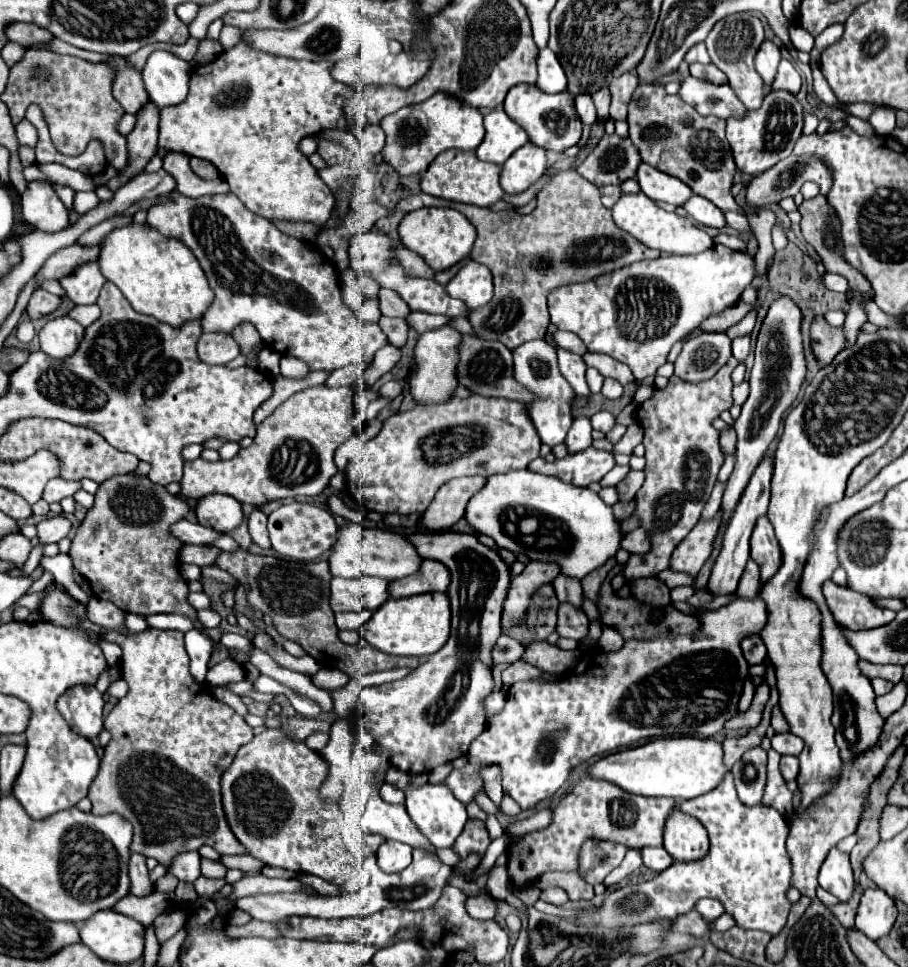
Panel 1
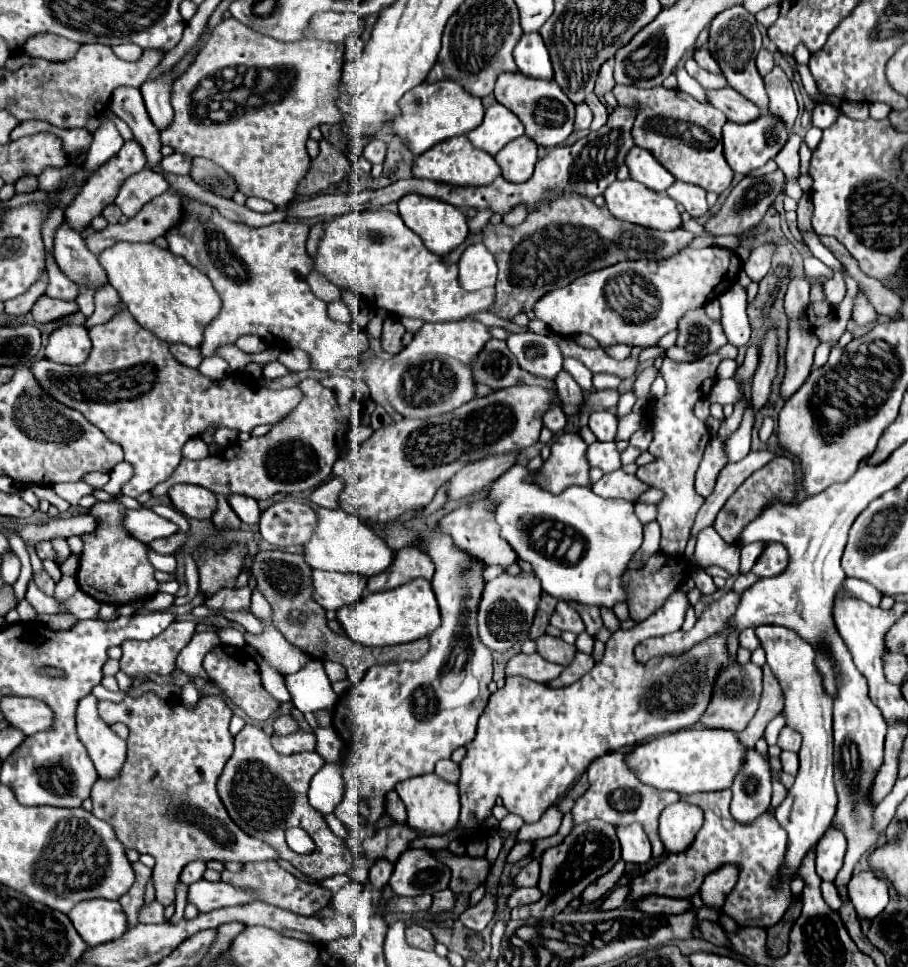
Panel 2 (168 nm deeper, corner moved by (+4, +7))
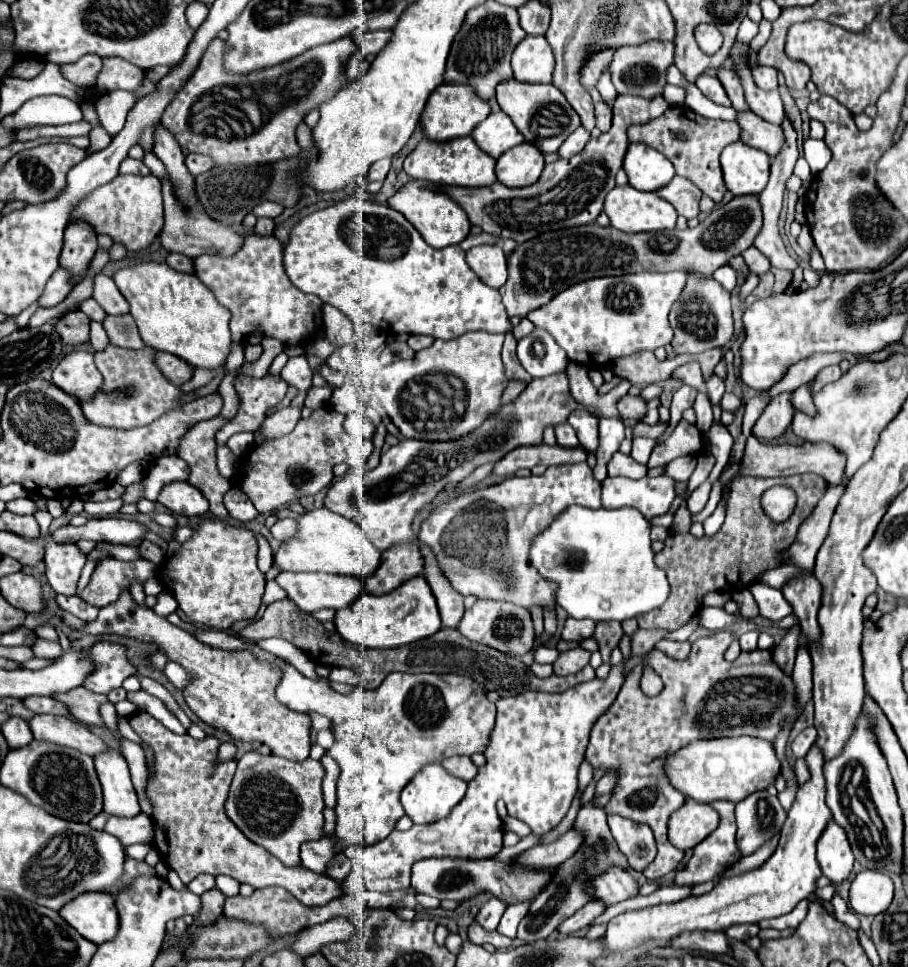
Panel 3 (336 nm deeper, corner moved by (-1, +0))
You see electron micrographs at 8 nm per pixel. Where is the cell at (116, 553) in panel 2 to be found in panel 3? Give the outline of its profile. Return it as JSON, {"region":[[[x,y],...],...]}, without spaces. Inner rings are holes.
{"region":[[[102,559],[86,585],[86,589],[80,593],[80,597],[94,607],[106,607],[114,599],[120,597],[122,589],[128,589],[134,579],[146,581],[154,577],[156,565],[144,559],[136,561],[120,561],[120,559]]]}

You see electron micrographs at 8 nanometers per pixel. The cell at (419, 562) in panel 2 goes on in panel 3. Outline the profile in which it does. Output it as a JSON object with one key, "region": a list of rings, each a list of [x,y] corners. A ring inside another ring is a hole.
{"region":[[[396,543],[394,549],[382,553],[382,563],[378,571],[364,581],[364,591],[372,595],[384,595],[402,585],[404,581],[420,575],[424,569],[422,553],[418,553],[416,543]]]}

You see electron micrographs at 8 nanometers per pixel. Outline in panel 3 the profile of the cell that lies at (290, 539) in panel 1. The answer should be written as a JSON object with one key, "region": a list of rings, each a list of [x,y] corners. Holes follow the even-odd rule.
{"region":[[[278,519],[272,527],[270,527],[272,535],[278,539],[278,541],[286,541],[290,539],[294,533],[296,533],[296,519]]]}

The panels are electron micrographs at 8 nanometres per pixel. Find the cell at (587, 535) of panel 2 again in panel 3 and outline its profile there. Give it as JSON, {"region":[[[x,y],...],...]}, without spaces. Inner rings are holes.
{"region":[[[572,505],[534,539],[530,549],[530,561],[544,579],[558,583],[558,605],[566,609],[568,615],[574,619],[624,621],[658,609],[670,595],[668,577],[654,563],[654,551],[650,549],[650,523],[642,517],[640,511],[632,507],[592,511]]]}

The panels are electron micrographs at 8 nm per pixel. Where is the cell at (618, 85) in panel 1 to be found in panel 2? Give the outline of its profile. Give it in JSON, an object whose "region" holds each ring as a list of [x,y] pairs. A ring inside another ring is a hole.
{"region":[[[607,60],[603,66],[601,66],[601,72],[599,72],[599,78],[595,82],[595,94],[599,98],[603,98],[607,92],[611,92],[615,86],[615,80],[613,80],[613,60]]]}

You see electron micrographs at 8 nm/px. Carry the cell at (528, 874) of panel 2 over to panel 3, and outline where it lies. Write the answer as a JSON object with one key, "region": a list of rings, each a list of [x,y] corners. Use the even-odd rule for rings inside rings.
{"region":[[[490,899],[486,905],[482,905],[482,909],[476,915],[476,921],[486,929],[486,931],[494,931],[498,927],[498,921],[502,917],[502,911],[506,909],[506,905],[500,899]]]}

